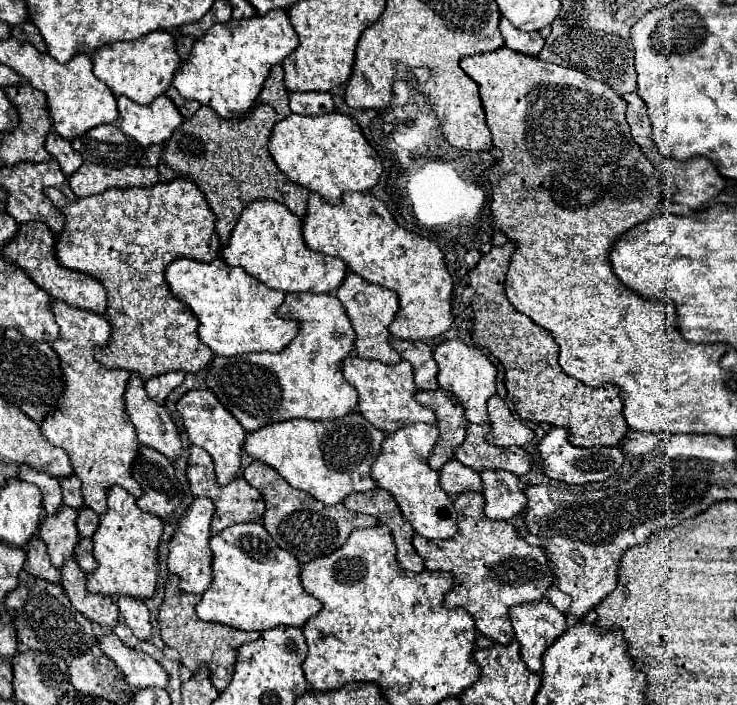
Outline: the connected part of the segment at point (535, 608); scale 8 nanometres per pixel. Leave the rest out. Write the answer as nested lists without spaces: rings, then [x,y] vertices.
[[[547,598],[509,608],[515,638],[521,644],[521,658],[531,672],[541,672],[543,652],[567,630],[565,614]]]

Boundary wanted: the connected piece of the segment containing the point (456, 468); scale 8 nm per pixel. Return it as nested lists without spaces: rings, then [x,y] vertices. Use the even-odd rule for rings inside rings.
[[[455,458],[447,460],[445,466],[439,470],[439,486],[447,492],[449,498],[467,490],[475,490],[475,492],[483,490],[483,484],[479,482],[479,472],[463,466]]]

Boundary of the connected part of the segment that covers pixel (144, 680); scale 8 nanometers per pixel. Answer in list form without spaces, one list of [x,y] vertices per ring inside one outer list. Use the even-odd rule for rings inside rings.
[[[109,632],[99,638],[99,648],[103,654],[115,662],[119,672],[125,676],[129,686],[141,688],[141,686],[167,686],[167,672],[161,668],[157,660],[153,660],[149,654],[125,646],[117,634]]]

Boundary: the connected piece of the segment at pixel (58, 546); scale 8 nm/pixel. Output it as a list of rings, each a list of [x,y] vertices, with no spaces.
[[[61,506],[59,514],[47,516],[43,514],[39,522],[39,538],[47,544],[47,552],[51,556],[53,566],[61,568],[61,564],[73,556],[73,550],[79,540],[79,532],[75,526],[77,510],[69,506]]]

